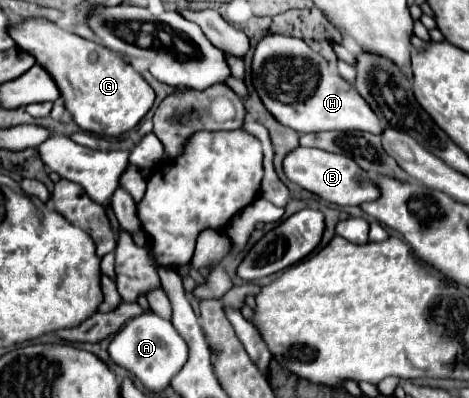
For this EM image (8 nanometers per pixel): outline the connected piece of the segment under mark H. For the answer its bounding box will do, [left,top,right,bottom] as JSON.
[252,35,382,135]

